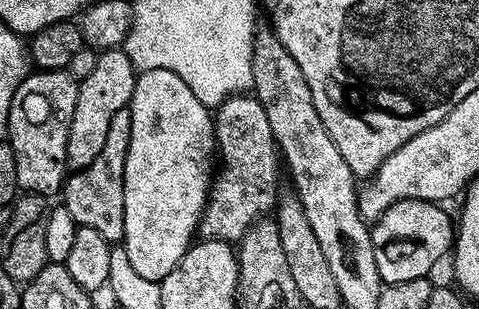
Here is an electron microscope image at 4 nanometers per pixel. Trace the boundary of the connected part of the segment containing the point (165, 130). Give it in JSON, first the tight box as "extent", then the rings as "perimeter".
{"extent":[122,68,216,283],"perimeter":[[[154,68],[137,73],[130,109],[132,111],[132,123],[130,124],[130,148],[126,152],[126,168],[124,169],[124,237],[122,245],[135,272],[138,272],[139,276],[144,276],[146,280],[160,283],[176,267],[178,260],[182,260],[188,247],[193,245],[194,235],[200,224],[200,216],[204,213],[204,204],[208,200],[208,187],[214,177],[216,133],[212,127],[213,115],[210,113],[209,107],[204,106],[202,100],[198,100],[198,96],[194,96],[194,92],[190,92],[190,88],[186,88],[182,76],[174,76],[174,72],[170,72],[166,68]]]}

